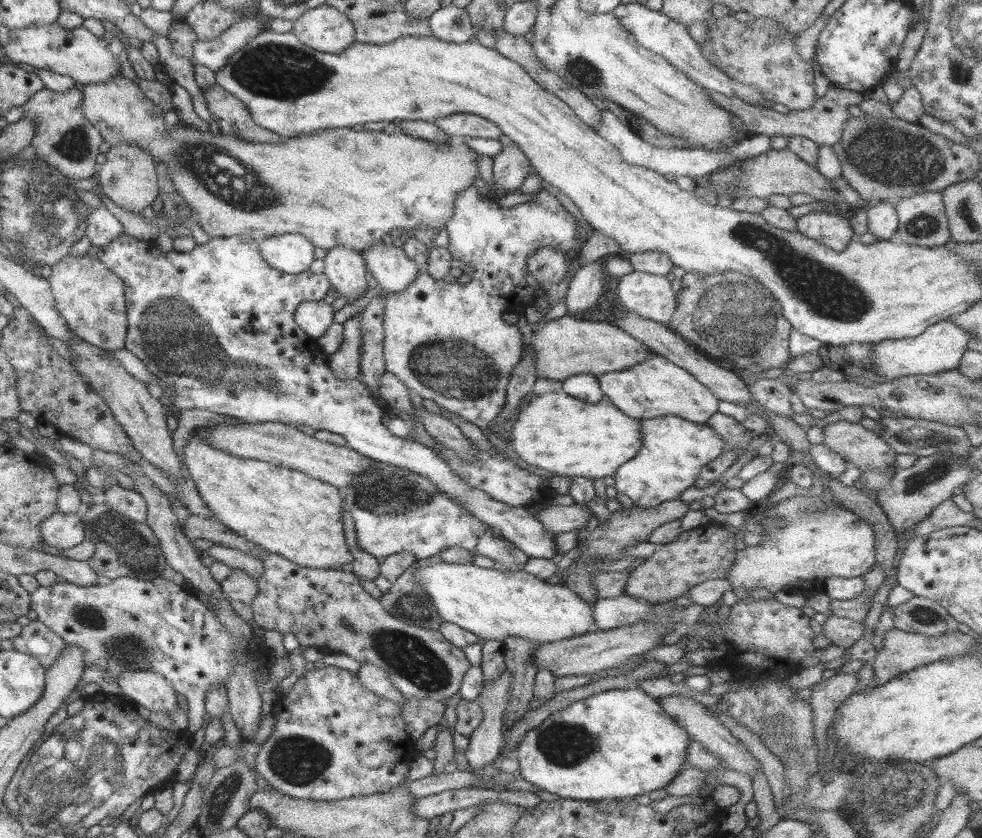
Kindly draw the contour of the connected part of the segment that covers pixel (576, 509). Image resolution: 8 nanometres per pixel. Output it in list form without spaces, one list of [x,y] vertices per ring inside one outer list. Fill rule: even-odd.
[[[574,504],[571,506],[551,505],[534,515],[546,532],[558,535],[578,529],[588,525],[588,519],[592,517],[590,509],[583,509],[582,505]]]

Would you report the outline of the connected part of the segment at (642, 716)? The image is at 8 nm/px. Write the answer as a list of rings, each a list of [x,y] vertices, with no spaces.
[[[616,689],[604,690],[597,692],[588,698],[583,698],[578,702],[573,702],[570,706],[552,713],[545,718],[537,727],[529,730],[524,738],[519,742],[513,757],[519,761],[519,774],[521,778],[531,782],[533,785],[539,786],[541,790],[557,794],[564,799],[572,799],[575,801],[612,801],[619,798],[640,796],[641,794],[649,794],[652,790],[662,790],[665,786],[681,774],[681,770],[687,760],[687,750],[689,747],[689,734],[675,721],[654,698],[645,693],[642,689]]]

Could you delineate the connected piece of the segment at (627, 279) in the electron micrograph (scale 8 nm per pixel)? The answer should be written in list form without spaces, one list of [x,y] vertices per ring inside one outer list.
[[[633,270],[624,276],[620,276],[618,286],[614,291],[616,297],[620,299],[620,307],[663,325],[668,325],[671,322],[671,318],[677,309],[677,298],[672,291],[671,282],[662,275]]]

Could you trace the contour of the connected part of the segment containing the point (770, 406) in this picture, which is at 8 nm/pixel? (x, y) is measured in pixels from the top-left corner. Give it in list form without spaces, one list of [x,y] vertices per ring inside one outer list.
[[[758,377],[754,384],[747,384],[752,399],[766,412],[791,418],[794,414],[790,399],[791,390],[782,383],[781,378],[766,379]]]

